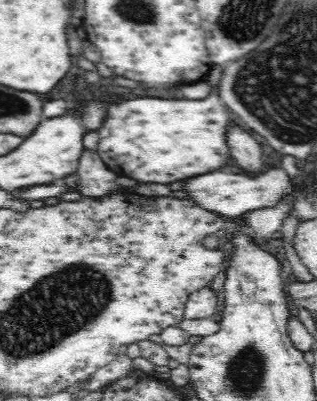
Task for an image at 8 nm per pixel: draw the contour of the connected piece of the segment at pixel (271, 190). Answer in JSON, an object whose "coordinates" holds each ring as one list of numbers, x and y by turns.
{"coordinates":[[272,168,262,176,240,176,240,174,228,174,228,172,212,172,202,174,196,178,190,178,182,184,182,190,188,194,188,200,196,202,198,206,210,210,218,215,240,216,254,210,272,206,282,194,294,194,294,188,290,184,290,178,284,170]]}

